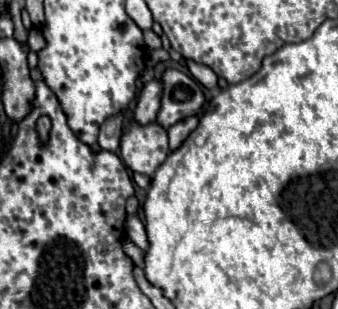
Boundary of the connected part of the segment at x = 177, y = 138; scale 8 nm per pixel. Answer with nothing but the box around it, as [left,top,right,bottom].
[168,116,198,150]

